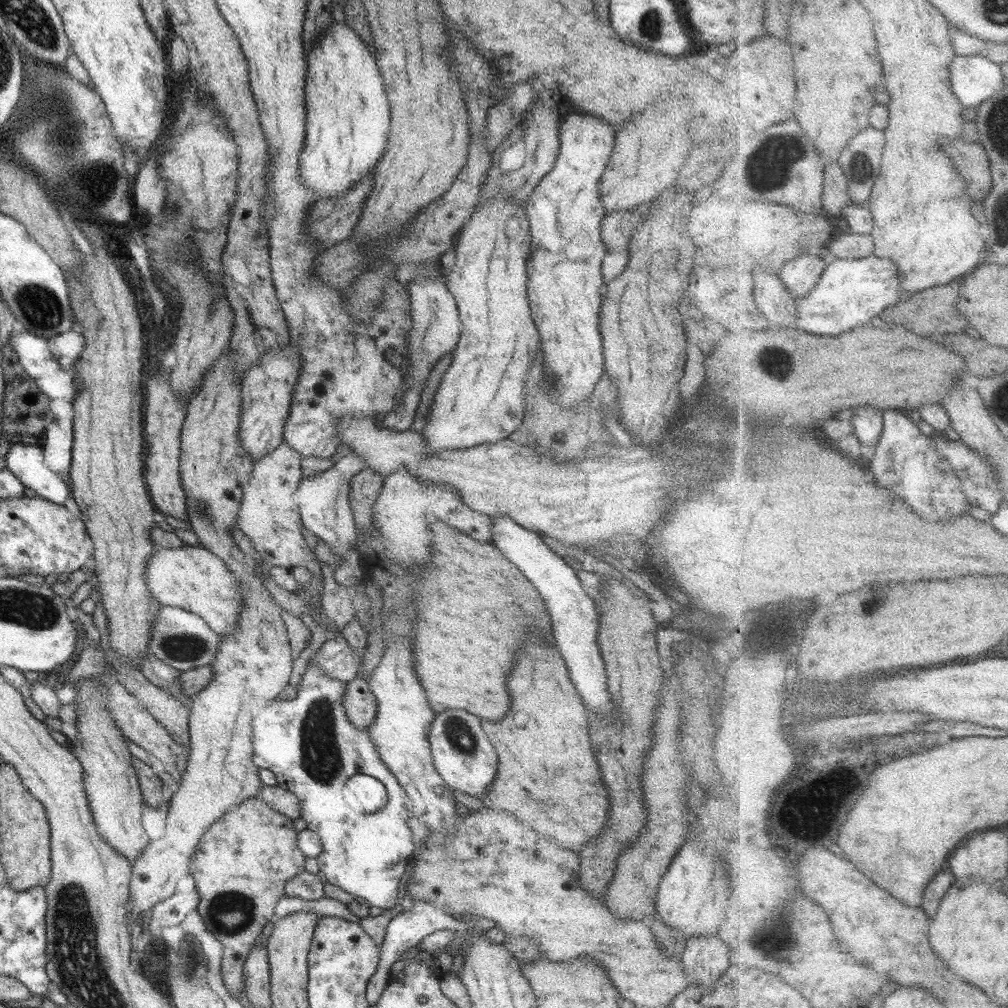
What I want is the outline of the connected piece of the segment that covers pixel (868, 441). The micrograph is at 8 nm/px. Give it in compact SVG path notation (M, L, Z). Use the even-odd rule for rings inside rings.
M864 407L858 410L853 417L855 423L855 434L862 440L865 446L880 444L885 431L885 412L877 407Z

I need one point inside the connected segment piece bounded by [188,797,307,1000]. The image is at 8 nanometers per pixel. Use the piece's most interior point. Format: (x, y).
(241, 866)

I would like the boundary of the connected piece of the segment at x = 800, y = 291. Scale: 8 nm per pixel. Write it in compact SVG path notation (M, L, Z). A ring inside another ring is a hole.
M808 254L788 262L788 266L782 270L780 274L782 280L788 284L788 288L798 300L812 294L812 290L816 290L816 286L820 284L822 274L828 268L828 262L824 258L826 258L824 254L818 256Z

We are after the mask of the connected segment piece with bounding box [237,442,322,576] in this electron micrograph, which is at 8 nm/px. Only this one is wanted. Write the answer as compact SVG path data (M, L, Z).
M282 442L270 454L254 462L241 500L237 528L252 542L252 548L266 568L305 566L313 574L322 576L319 561L302 535L301 514L293 498L302 480L300 456L290 445Z

